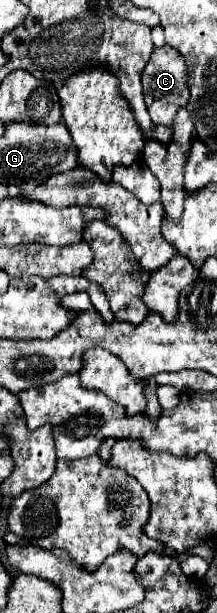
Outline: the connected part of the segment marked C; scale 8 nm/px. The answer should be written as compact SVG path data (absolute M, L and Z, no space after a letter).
M170 46L154 48L154 52L144 68L142 86L144 86L146 108L152 116L152 122L162 124L162 126L170 126L172 120L176 118L178 110L184 108L188 104L188 98L190 98L190 92L186 86L186 64L184 64L184 58L180 56L180 52L170 48Z

